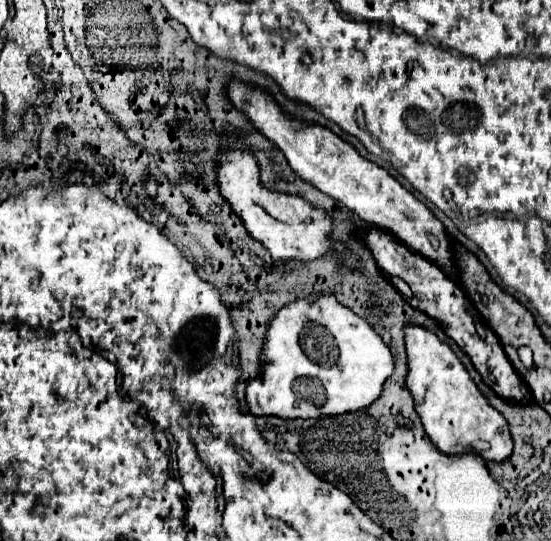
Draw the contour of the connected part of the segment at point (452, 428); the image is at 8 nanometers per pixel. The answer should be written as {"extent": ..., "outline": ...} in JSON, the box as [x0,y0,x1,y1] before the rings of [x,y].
{"extent":[405,324,513,462],"outline":[[[413,324],[405,326],[405,342],[409,358],[407,386],[415,398],[415,410],[419,412],[431,442],[449,456],[473,452],[475,442],[487,442],[489,462],[509,460],[513,452],[513,438],[507,420],[487,402],[453,350],[439,342],[433,332]]]}

